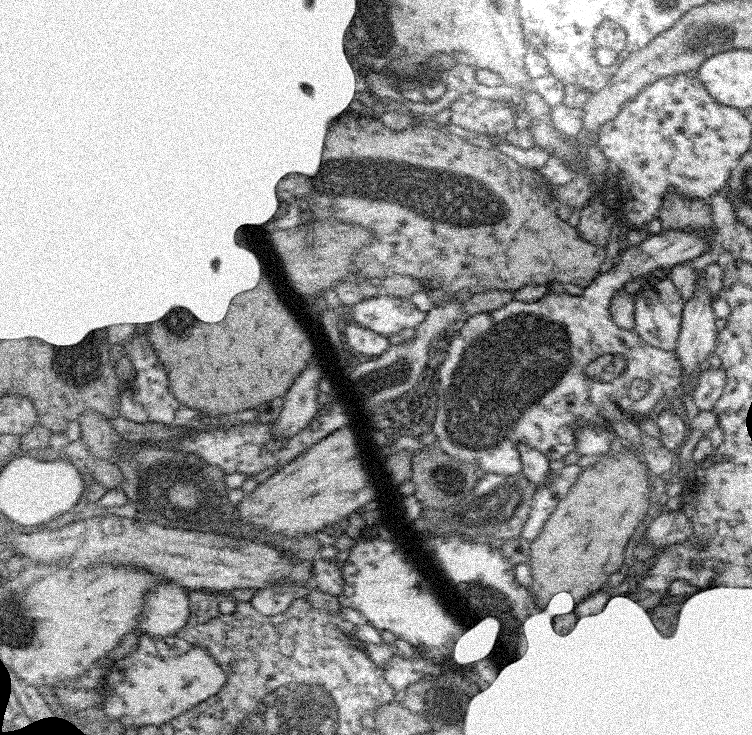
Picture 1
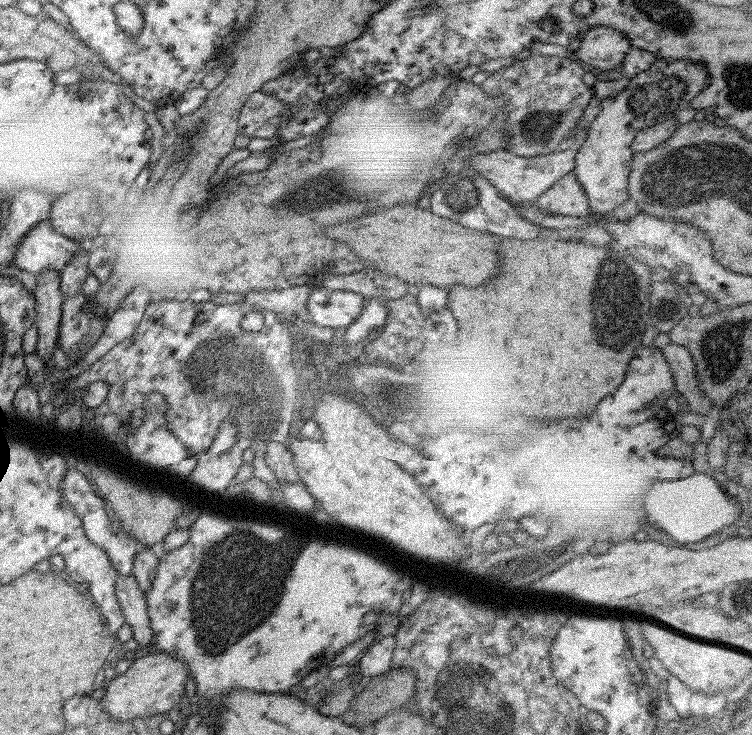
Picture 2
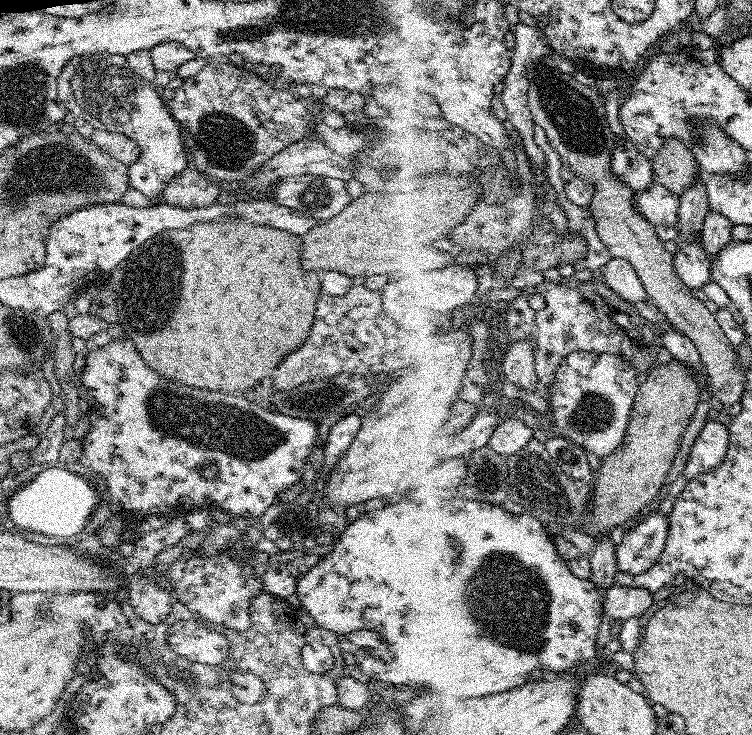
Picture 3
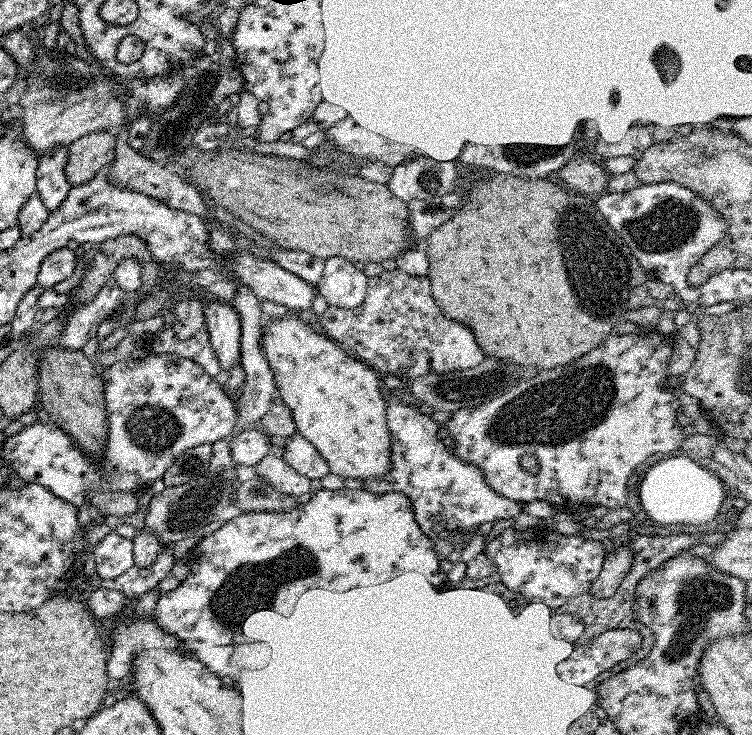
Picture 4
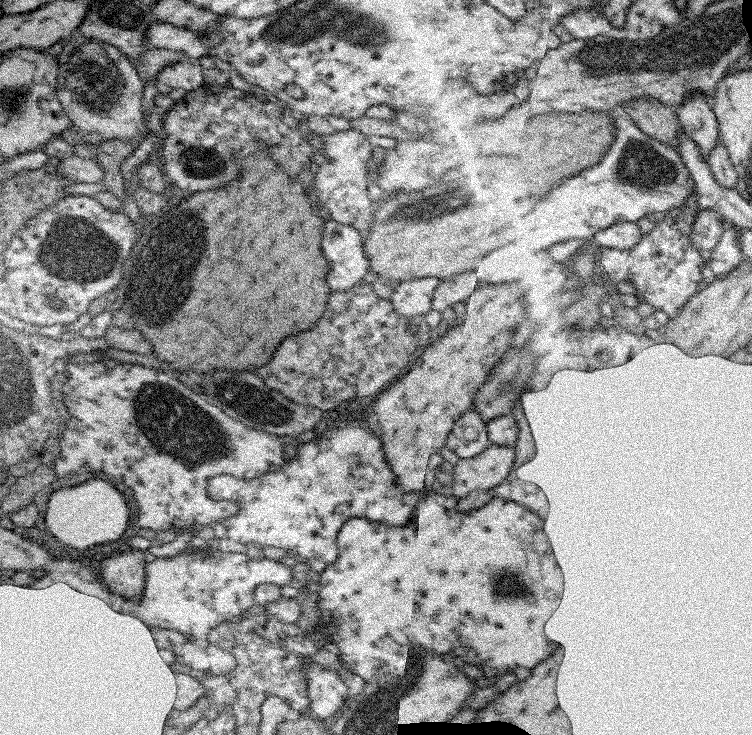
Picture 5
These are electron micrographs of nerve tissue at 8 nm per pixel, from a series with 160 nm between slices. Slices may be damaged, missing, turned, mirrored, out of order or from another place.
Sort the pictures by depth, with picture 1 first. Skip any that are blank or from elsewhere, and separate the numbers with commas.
1, 2, 3, 4, 5

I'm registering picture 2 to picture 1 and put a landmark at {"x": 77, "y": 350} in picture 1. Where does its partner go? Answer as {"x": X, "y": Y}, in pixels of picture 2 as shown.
{"x": 707, "y": 375}

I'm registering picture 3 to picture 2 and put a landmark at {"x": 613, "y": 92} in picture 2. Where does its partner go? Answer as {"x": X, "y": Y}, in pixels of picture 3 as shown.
{"x": 154, "y": 96}

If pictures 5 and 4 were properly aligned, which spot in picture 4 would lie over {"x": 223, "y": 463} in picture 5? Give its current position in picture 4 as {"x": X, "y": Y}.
{"x": 527, "y": 438}

